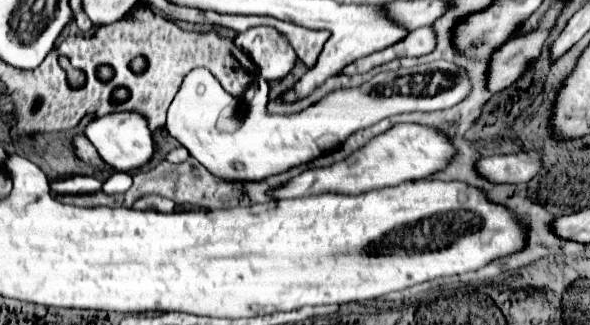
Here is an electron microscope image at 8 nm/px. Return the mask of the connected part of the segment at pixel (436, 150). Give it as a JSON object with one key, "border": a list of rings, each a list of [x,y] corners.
{"border":[[[399,123],[387,133],[371,139],[367,145],[359,147],[347,159],[337,161],[327,167],[305,169],[297,177],[289,179],[283,187],[269,191],[269,197],[275,201],[281,199],[295,199],[295,197],[309,197],[309,195],[323,195],[323,193],[343,193],[343,195],[359,195],[371,189],[399,185],[403,181],[423,179],[435,171],[441,171],[449,159],[453,157],[455,149],[445,137],[435,129],[415,125],[415,123]]]}

